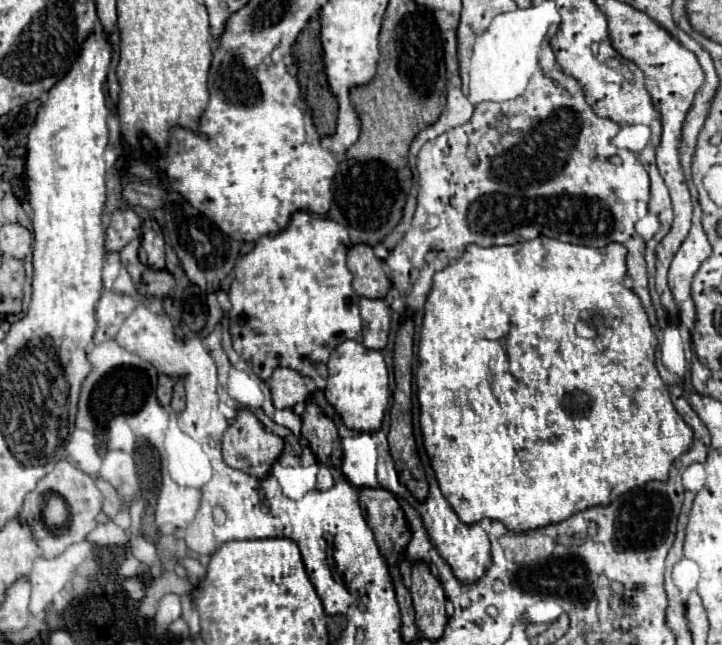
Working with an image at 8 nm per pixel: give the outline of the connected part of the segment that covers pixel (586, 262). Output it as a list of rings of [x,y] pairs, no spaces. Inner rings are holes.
[[[539,236],[535,240],[513,246],[479,248],[475,244],[469,244],[461,258],[433,276],[433,288],[425,302],[425,316],[420,329],[419,368],[415,374],[417,400],[421,406],[421,432],[425,452],[431,460],[431,468],[435,470],[435,478],[443,490],[443,496],[463,524],[477,524],[481,518],[491,518],[503,522],[507,530],[527,532],[543,528],[547,524],[563,522],[585,508],[611,504],[623,490],[633,490],[653,480],[665,482],[669,478],[671,464],[691,448],[693,430],[673,408],[669,390],[655,368],[657,338],[649,326],[641,300],[623,284],[623,278],[627,274],[625,256],[625,246],[617,242],[609,244],[603,250],[595,250]],[[583,310],[603,316],[605,330],[595,340],[579,338],[575,334],[575,324]]]

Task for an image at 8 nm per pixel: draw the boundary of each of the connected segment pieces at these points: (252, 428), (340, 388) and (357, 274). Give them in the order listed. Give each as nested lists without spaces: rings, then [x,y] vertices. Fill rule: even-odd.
[[[239,408],[235,422],[229,424],[225,434],[223,434],[223,458],[225,458],[225,462],[231,468],[237,468],[237,470],[243,470],[247,474],[255,474],[257,478],[261,478],[271,470],[271,462],[275,462],[281,452],[283,452],[283,440],[275,434],[265,432],[265,428],[261,426],[261,422],[257,420],[257,416],[251,410]]]
[[[345,340],[333,350],[327,368],[329,376],[327,376],[325,398],[341,416],[343,424],[359,432],[379,430],[389,404],[389,372],[381,352],[367,350],[363,344],[355,340]]]
[[[357,244],[347,252],[347,266],[353,274],[353,290],[363,298],[385,298],[391,288],[383,270],[383,260],[367,244]]]

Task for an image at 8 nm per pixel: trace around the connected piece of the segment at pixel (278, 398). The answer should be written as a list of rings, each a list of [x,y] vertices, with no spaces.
[[[277,368],[269,378],[269,388],[275,408],[293,408],[297,402],[305,402],[313,396],[315,382],[291,368]]]

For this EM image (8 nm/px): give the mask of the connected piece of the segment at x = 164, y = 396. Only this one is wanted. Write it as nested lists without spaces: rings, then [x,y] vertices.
[[[159,376],[157,384],[157,400],[161,406],[169,406],[171,402],[171,392],[173,392],[173,380],[167,376]]]

